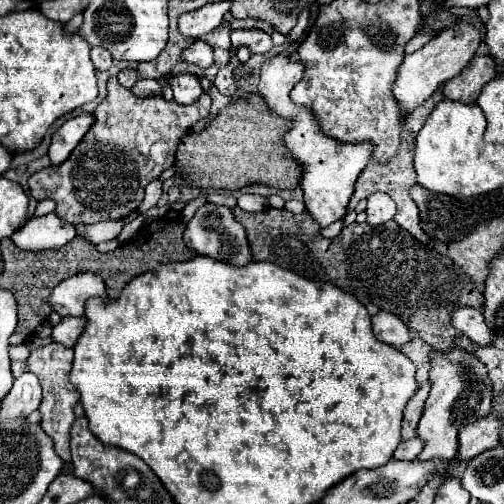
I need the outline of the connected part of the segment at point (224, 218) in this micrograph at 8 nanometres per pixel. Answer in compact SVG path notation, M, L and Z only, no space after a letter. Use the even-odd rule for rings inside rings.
M204 204L202 208L198 208L194 218L186 224L184 238L186 238L186 244L190 244L192 250L196 250L198 254L212 256L220 262L230 262L230 264L242 266L242 264L248 264L252 260L244 226L234 218L230 208L226 208L226 206Z

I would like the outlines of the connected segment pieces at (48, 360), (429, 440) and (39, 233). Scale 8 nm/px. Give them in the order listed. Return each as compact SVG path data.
M50 342L44 348L34 350L30 354L30 358L26 360L28 370L38 376L40 386L44 390L44 398L42 398L40 408L38 408L40 416L42 416L40 426L54 440L54 450L64 462L70 462L70 428L76 420L74 418L74 404L80 400L80 394L76 392L76 388L68 380L72 358L74 358L74 354L72 354L70 348L66 348L62 344L56 344L56 342Z
M452 350L452 352L434 352L434 364L430 370L430 396L424 406L424 414L418 422L416 436L424 442L424 450L418 454L416 460L442 460L450 462L458 454L458 430L466 424L472 424L490 412L492 388L486 368L480 360L474 358L472 352L466 350Z
M54 212L46 216L32 216L20 226L12 240L20 250L46 250L58 248L76 236L72 224L62 222Z

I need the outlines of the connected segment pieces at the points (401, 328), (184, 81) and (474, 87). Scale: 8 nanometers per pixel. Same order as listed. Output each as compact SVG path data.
M378 312L376 316L372 316L372 324L374 324L374 336L384 344L400 348L412 340L408 326L390 312Z
M186 72L176 74L176 78L172 80L170 88L172 88L174 100L176 100L178 104L192 104L192 102L196 102L196 100L202 96L202 92L204 92L202 86L200 86L200 82L198 82L198 76L186 74Z
M474 56L470 60L470 66L458 74L458 78L452 78L444 84L442 92L446 98L456 102L474 104L480 96L480 90L486 82L490 82L496 76L496 64L492 56Z

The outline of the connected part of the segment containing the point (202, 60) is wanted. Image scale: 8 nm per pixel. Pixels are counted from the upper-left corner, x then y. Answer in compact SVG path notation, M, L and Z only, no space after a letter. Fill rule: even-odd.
M204 40L192 42L188 48L182 50L180 58L186 60L188 64L196 64L198 68L208 68L208 66L214 62L214 58L212 58L212 48L210 48Z

